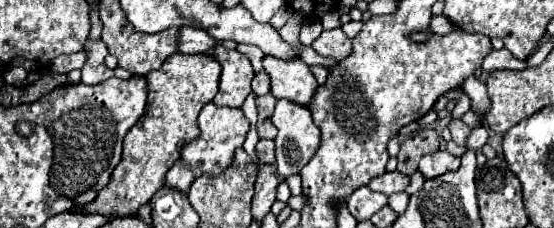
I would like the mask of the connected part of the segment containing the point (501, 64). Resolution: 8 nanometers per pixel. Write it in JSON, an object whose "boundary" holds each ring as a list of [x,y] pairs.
{"boundary":[[[491,51],[487,57],[485,57],[485,63],[483,63],[483,71],[497,71],[497,69],[525,69],[527,63],[525,61],[519,61],[515,59],[511,53],[507,51]]]}

